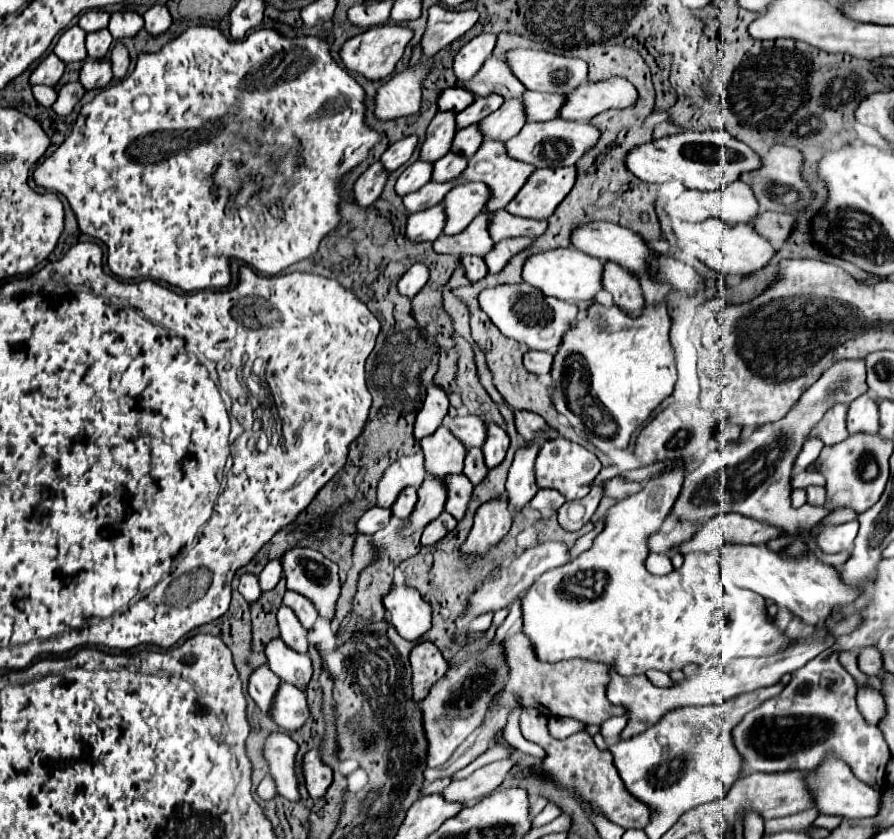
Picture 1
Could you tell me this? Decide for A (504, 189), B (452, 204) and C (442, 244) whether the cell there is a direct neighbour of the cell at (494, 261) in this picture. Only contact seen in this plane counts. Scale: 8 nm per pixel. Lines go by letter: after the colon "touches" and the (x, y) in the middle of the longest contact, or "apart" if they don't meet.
A: apart
B: apart
C: touches (489, 250)

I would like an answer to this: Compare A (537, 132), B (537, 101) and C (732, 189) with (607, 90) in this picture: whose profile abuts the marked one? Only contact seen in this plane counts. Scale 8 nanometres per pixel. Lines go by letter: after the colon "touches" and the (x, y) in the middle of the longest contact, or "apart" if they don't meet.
A: touches (572, 120)
B: touches (560, 106)
C: apart

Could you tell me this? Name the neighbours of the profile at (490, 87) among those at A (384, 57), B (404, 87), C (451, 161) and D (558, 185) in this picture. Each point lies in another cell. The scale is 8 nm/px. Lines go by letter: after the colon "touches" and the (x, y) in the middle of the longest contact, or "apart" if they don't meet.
A: apart
B: apart
C: apart
D: apart

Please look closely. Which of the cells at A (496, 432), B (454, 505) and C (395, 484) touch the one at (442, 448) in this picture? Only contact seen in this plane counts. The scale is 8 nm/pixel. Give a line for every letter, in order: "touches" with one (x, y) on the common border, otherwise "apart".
A: apart
B: touches (452, 473)
C: touches (423, 462)

